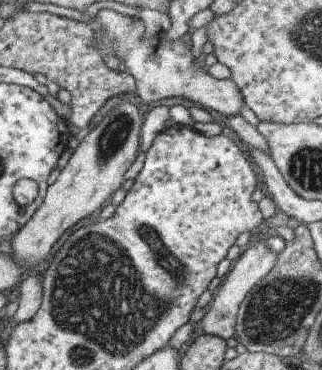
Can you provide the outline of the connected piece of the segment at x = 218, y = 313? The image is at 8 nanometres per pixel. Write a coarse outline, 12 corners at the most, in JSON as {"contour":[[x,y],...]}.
{"contour":[[255,234],[221,280],[199,322],[168,347],[180,349],[196,326],[235,337],[239,307],[272,270],[276,254]]}

